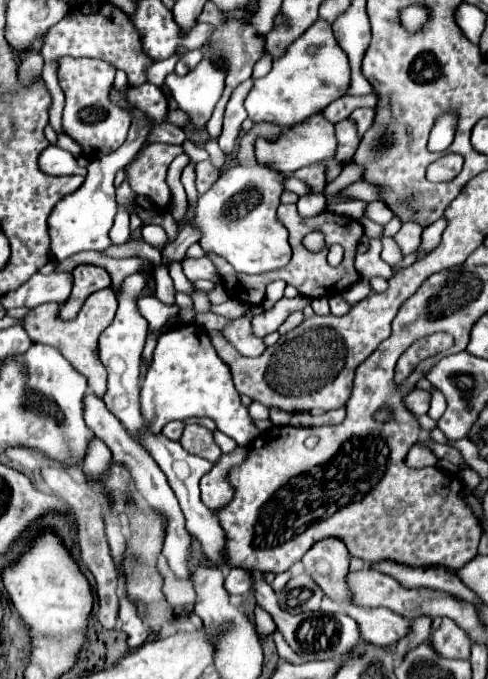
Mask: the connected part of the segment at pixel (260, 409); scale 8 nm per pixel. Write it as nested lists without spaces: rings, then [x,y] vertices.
[[[255,400],[248,406],[248,412],[253,419],[269,420],[268,408]]]

